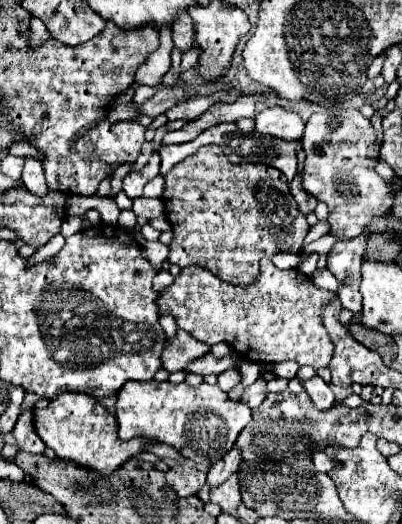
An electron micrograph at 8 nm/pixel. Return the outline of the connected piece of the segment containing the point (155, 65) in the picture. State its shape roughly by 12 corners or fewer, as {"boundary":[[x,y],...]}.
{"boundary":[[164,25],[160,45],[137,69],[141,85],[161,85],[171,69],[172,31]]}

